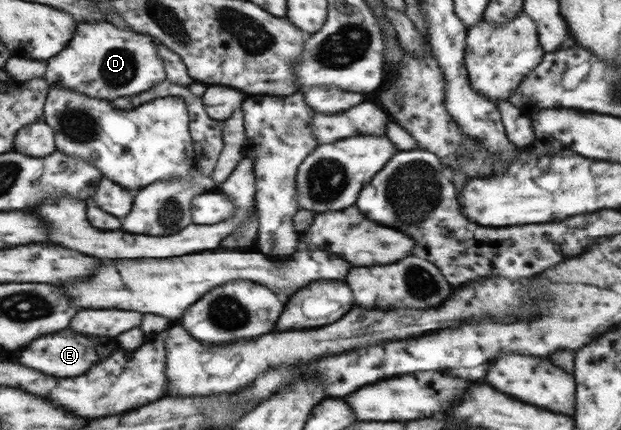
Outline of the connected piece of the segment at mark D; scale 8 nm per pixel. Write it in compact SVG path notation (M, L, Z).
M106 20L102 23L79 23L67 48L48 61L48 71L44 77L50 86L69 88L105 100L145 93L168 79L165 63L150 35L137 33L135 30L123 30Z

